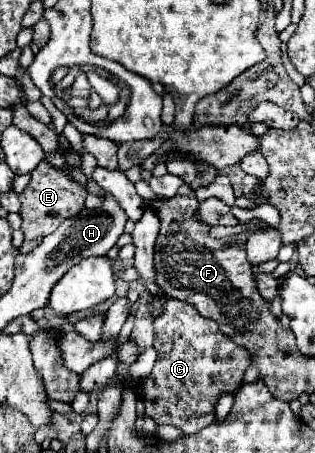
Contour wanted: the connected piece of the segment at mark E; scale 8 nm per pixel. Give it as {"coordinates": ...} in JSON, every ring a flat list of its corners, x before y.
{"coordinates":[[40,162,32,172,32,180,20,194,20,202,22,202,22,208,20,208,22,228,20,230,24,232,24,244,20,246,20,252,32,252,44,240,44,236,48,236,50,232,58,228,62,220,74,216,74,212,80,212,84,208,86,196,88,192,80,184,72,182,66,176,66,172,54,170,46,162]]}

